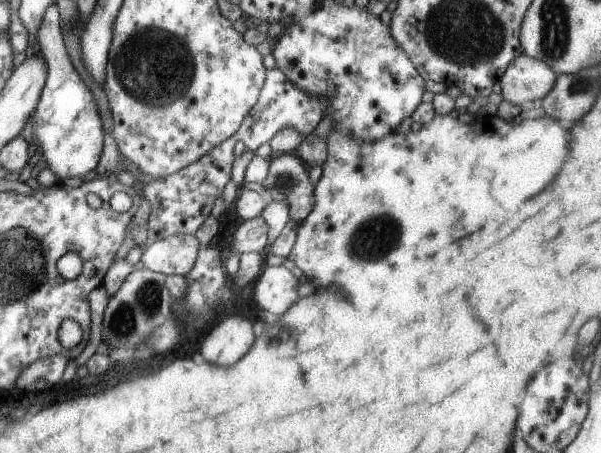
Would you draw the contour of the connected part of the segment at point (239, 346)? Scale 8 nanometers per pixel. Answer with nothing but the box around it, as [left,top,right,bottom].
[203,314,255,366]

